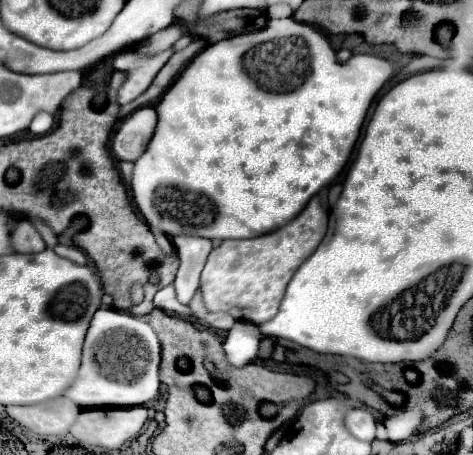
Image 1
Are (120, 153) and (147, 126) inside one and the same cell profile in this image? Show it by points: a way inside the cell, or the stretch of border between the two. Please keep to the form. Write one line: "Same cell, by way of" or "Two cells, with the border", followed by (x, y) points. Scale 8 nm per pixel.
Same cell, by way of (136, 142)

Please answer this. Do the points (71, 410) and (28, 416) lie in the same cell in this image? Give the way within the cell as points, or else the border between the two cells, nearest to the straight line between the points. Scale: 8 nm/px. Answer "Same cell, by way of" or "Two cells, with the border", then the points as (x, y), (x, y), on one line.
Same cell, by way of (50, 415)

